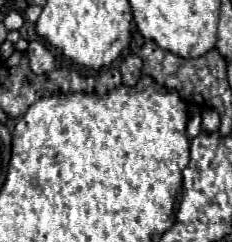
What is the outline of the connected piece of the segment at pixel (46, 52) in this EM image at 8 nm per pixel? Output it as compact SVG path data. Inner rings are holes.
M29 42L27 56L29 56L31 70L37 74L51 72L55 68L55 56L43 42Z

